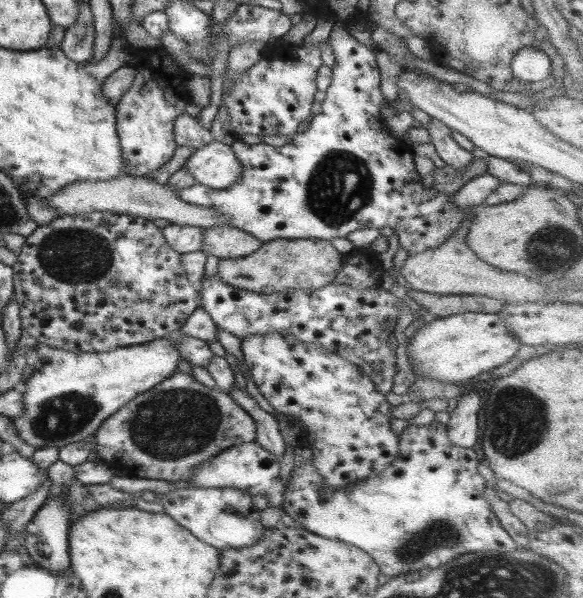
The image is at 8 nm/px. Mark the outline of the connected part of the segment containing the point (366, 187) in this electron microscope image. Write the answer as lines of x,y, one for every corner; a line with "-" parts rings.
334,20
328,44
334,53
335,63
331,70
331,81
320,102
321,112
315,114
304,132
291,135
291,141
282,147
271,147
265,143
231,144
231,151
243,173
237,183
227,189
216,190
198,184
177,191
179,199
191,205
211,208
221,214
229,226
248,233
257,241
274,239
320,239
329,241
333,237
347,237
355,229
383,229
389,227
397,235
399,246
408,255
439,247
449,239
461,222
471,214
469,209
455,209
451,194
439,193
432,187
423,187
422,177
414,167
414,153
404,146
401,139
387,133
379,107
389,107
395,100
387,102
379,91
379,70
374,52
357,42
348,34
348,23

